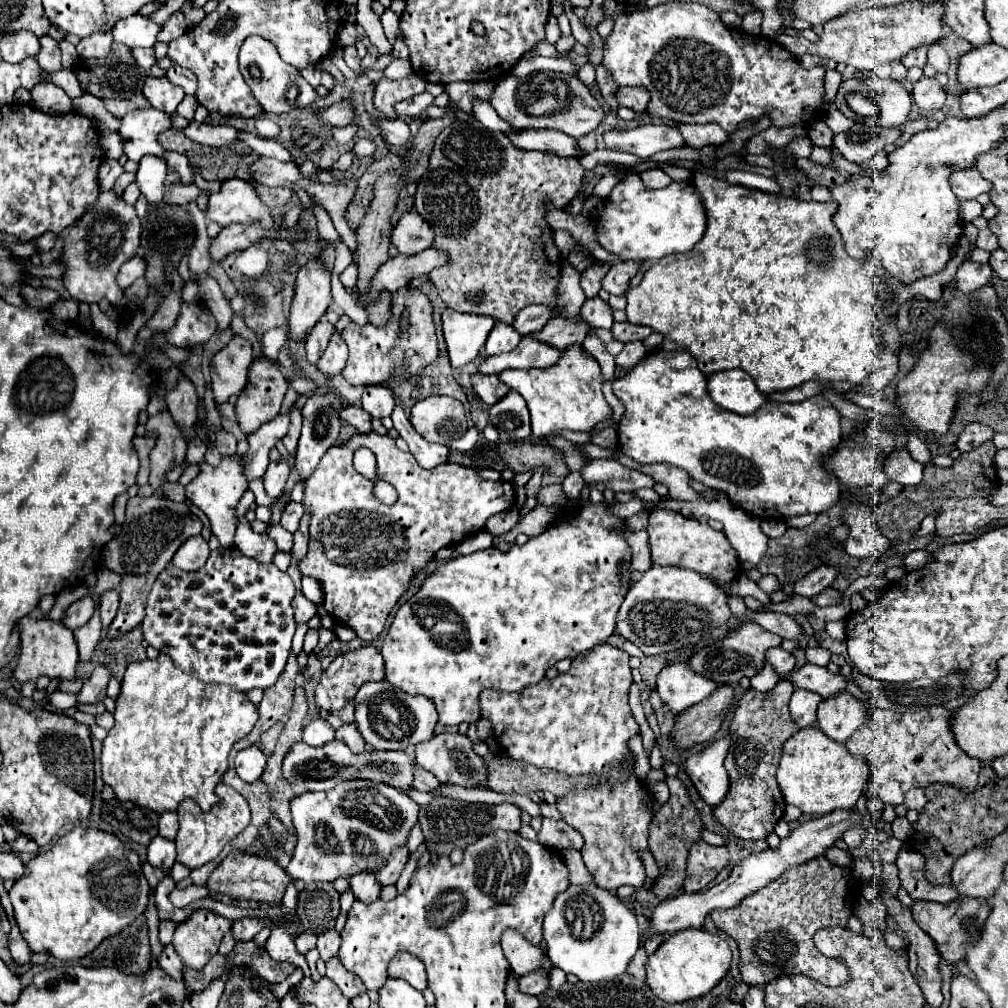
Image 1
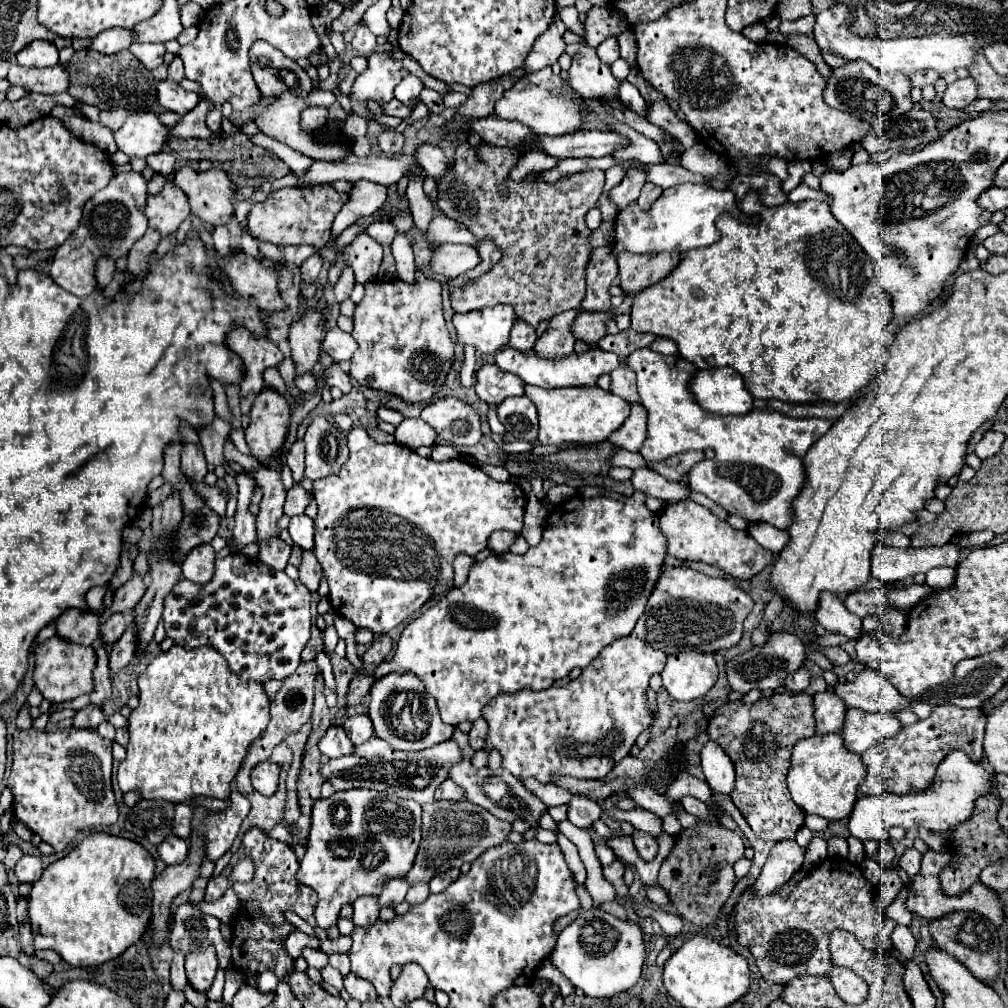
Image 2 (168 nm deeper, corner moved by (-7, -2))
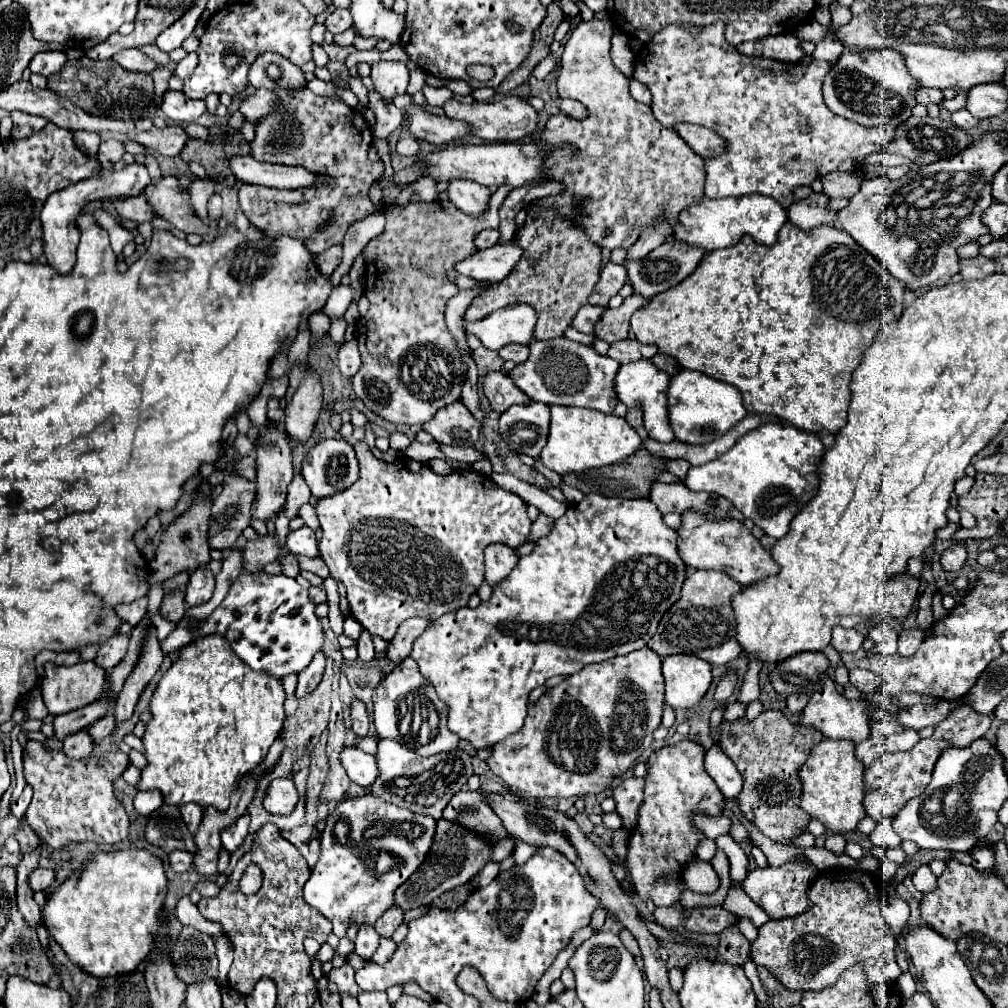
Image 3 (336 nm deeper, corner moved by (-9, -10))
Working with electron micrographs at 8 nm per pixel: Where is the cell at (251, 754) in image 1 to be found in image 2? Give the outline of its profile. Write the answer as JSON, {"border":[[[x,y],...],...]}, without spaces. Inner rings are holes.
{"border":[[[262,762],[252,770],[252,784],[262,796],[274,796],[278,790],[280,768],[272,762]]]}

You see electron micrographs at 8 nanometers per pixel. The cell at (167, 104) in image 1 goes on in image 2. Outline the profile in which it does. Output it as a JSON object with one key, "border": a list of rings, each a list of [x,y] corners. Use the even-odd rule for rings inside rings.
{"border":[[[164,80],[158,84],[158,102],[164,110],[184,116],[198,104],[198,100],[200,98],[196,92],[182,90],[174,80]]]}

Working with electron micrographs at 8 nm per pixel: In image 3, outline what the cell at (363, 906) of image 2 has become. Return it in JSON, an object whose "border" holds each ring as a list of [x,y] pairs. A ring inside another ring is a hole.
{"border":[[[362,924],[362,926],[358,926],[356,950],[354,950],[354,952],[356,952],[358,956],[362,956],[364,960],[368,960],[368,958],[372,958],[372,954],[376,952],[378,940],[380,940],[380,936],[378,936],[378,932],[374,930],[374,926]]]}

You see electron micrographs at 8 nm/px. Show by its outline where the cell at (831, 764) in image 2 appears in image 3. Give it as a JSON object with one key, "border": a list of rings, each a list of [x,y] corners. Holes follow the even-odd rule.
{"border":[[[822,740],[818,742],[806,764],[800,770],[802,796],[800,806],[806,814],[820,820],[828,830],[846,834],[864,818],[864,764],[854,756],[854,742],[848,740]]]}

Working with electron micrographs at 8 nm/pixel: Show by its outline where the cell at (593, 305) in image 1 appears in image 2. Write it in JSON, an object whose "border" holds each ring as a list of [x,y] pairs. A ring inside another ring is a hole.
{"border":[[[596,248],[588,262],[588,290],[582,300],[582,308],[588,312],[610,310],[610,284],[618,276],[618,264],[612,248]]]}

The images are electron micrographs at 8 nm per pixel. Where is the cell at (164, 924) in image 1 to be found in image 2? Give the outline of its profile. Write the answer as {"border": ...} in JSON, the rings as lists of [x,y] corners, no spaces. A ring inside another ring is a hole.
{"border":[[[176,954],[176,956],[174,956],[174,960],[172,960],[170,984],[172,984],[178,992],[182,992],[182,994],[184,994],[188,980],[186,980],[186,972],[184,972],[184,956],[182,956],[182,954]]]}

